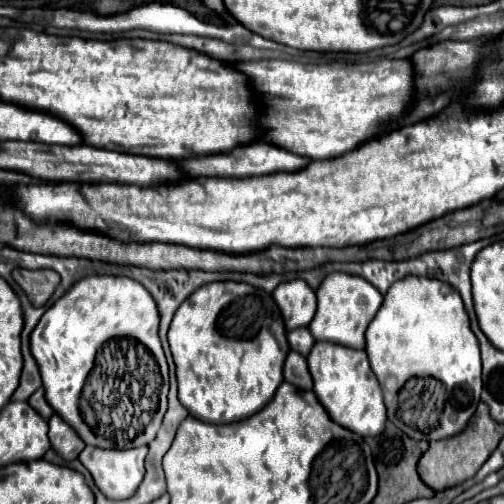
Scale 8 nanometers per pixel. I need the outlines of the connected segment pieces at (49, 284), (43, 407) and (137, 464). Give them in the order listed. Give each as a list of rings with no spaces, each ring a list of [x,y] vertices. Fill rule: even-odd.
[[[14,270],[14,280],[24,288],[34,306],[44,306],[56,290],[54,270]]]
[[[38,388],[38,390],[28,398],[28,404],[30,404],[44,420],[48,420],[48,418],[54,414],[54,410],[50,408],[50,404],[48,404],[46,398],[44,398],[44,388]]]
[[[86,446],[80,462],[94,476],[96,486],[114,500],[130,498],[144,480],[144,458],[148,446],[132,450],[104,450]]]

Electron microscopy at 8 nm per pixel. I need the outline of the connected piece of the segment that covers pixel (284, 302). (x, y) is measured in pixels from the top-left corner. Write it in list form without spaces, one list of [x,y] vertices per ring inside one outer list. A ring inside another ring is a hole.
[[[304,280],[282,282],[274,290],[274,300],[284,318],[286,330],[308,326],[316,312],[316,294]]]

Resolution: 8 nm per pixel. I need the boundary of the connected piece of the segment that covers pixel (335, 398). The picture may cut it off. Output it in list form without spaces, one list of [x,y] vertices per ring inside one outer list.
[[[316,342],[308,354],[308,368],[314,380],[314,392],[334,422],[360,436],[378,436],[384,432],[386,406],[364,350],[352,350],[334,342]]]

